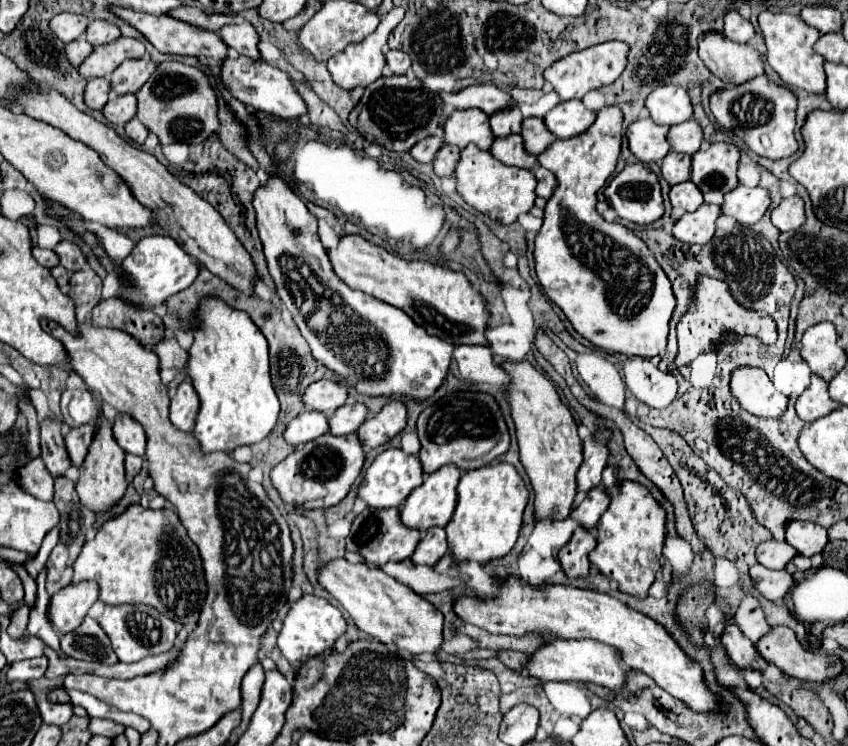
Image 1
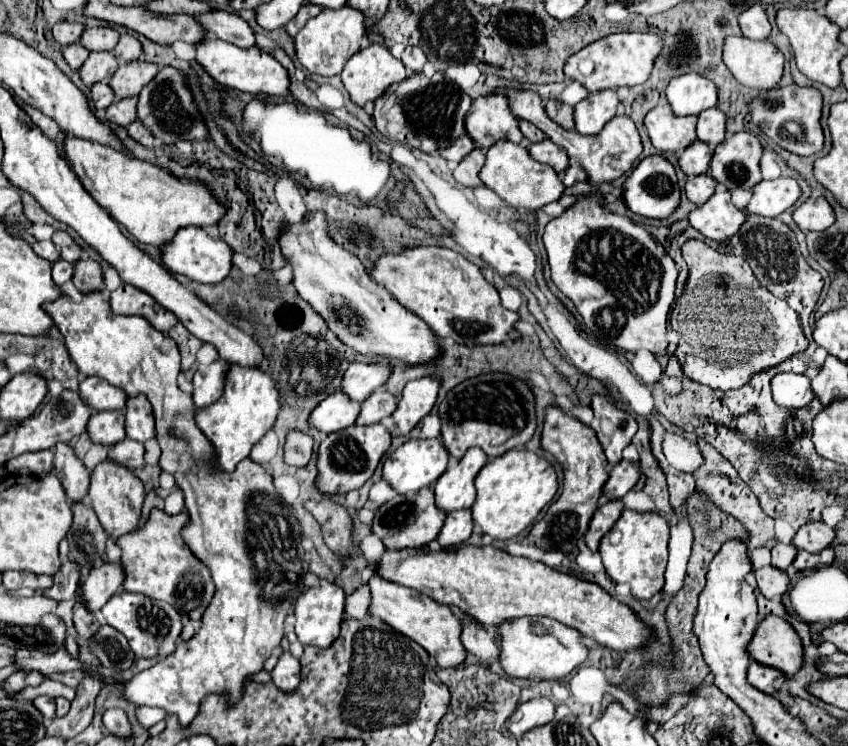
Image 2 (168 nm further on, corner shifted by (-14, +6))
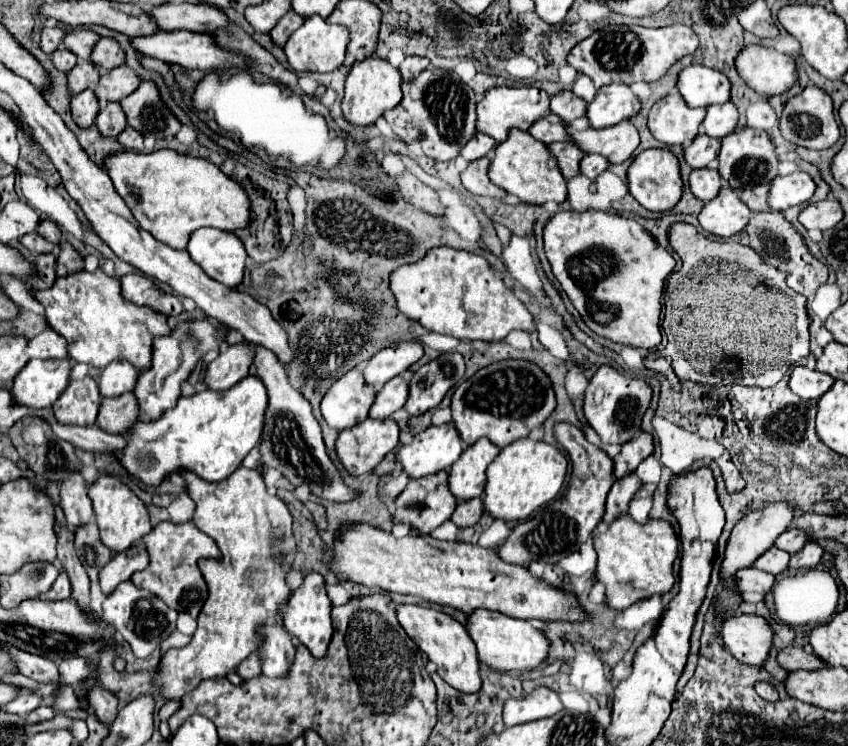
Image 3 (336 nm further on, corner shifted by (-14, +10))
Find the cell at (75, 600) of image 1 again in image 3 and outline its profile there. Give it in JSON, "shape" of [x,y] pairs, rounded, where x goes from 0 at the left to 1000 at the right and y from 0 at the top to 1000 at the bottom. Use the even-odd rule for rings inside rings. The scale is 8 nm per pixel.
{"shape":[[[158,729],[153,737],[139,740],[120,764],[118,764],[118,786],[123,796],[130,796],[142,780],[153,777],[153,772],[163,764],[170,764],[175,759],[177,748],[172,743],[172,732]]]}

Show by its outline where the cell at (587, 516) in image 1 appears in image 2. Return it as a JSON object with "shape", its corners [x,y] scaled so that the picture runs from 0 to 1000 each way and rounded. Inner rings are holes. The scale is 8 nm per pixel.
{"shape":[[[733,617],[731,622],[726,622],[722,630],[719,630],[719,641],[715,643],[712,654],[710,654],[710,665],[715,665],[717,670],[731,670],[741,657],[745,657],[745,651],[752,646],[755,641],[755,630]]]}

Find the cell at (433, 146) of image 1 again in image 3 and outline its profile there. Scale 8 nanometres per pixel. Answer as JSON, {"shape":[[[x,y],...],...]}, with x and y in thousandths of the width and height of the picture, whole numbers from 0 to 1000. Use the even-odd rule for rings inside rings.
{"shape":[[[564,177],[564,180],[545,198],[542,206],[545,206],[552,217],[559,217],[559,214],[564,214],[564,212],[575,209],[583,198],[585,198],[585,190],[583,190],[578,182]]]}

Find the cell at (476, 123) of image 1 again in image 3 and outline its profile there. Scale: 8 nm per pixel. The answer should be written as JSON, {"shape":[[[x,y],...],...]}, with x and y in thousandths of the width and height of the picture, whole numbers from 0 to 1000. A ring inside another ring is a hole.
{"shape":[[[587,115],[573,123],[571,134],[564,137],[564,177],[578,180],[587,193],[599,185],[601,172],[623,174],[632,161],[646,158],[651,153],[649,147],[649,129],[642,121],[616,115],[616,118],[601,118],[601,115]]]}

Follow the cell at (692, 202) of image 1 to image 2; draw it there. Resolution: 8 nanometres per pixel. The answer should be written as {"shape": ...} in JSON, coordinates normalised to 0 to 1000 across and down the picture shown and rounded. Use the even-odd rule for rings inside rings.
{"shape":[[[825,233],[825,236],[814,236],[809,244],[809,263],[811,268],[816,268],[821,276],[830,273],[840,260],[842,260],[842,239],[835,233]]]}

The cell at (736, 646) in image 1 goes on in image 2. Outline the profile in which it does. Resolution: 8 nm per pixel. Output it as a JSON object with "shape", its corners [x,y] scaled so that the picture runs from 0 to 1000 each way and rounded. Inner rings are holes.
{"shape":[[[884,887],[884,895],[882,895],[882,914],[887,920],[892,920],[894,925],[899,928],[915,928],[920,925],[920,920],[925,917],[927,906],[917,898],[910,898],[910,893],[896,893],[896,887]]]}

